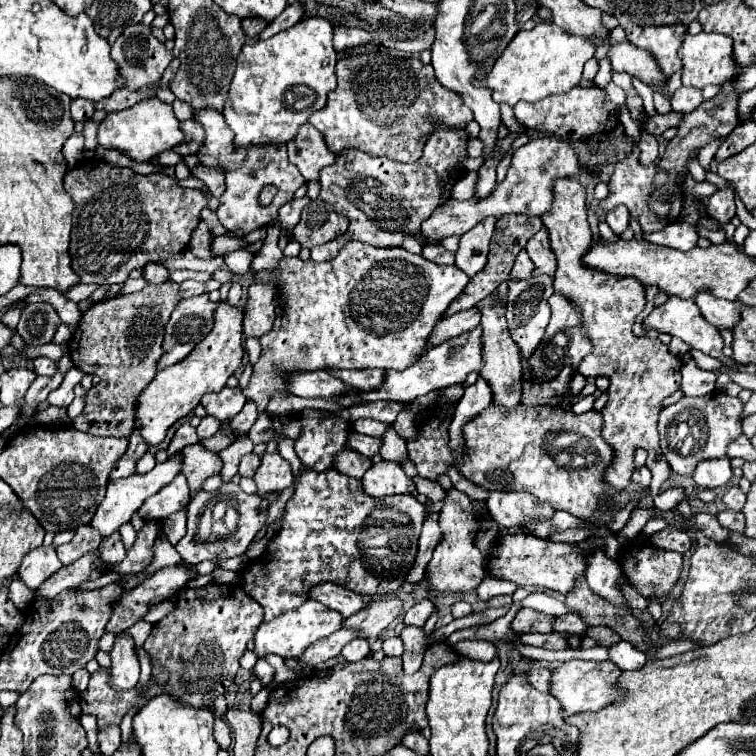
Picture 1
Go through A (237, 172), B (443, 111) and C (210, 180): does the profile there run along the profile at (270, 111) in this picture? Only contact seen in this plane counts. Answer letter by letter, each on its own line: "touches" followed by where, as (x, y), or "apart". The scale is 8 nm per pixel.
A: touches (250, 144)
B: touches (330, 92)
C: apart

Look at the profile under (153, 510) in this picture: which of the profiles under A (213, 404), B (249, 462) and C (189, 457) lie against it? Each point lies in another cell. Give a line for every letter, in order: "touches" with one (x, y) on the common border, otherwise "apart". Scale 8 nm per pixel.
A: apart
B: apart
C: touches (186, 482)

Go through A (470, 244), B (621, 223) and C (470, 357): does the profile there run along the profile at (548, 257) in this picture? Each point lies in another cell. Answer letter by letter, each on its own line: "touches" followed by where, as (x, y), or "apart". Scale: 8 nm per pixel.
A: apart
B: apart
C: apart

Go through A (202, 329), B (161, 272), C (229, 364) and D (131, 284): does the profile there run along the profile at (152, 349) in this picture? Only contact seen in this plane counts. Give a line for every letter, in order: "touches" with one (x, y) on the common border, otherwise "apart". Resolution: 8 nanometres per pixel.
A: touches (163, 334)
B: touches (157, 283)
C: touches (138, 398)
D: touches (134, 291)

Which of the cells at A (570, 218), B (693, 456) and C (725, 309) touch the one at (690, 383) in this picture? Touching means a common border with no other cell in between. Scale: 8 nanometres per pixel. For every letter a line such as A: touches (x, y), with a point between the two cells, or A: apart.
A: touches (681, 375)
B: touches (700, 395)
C: apart

